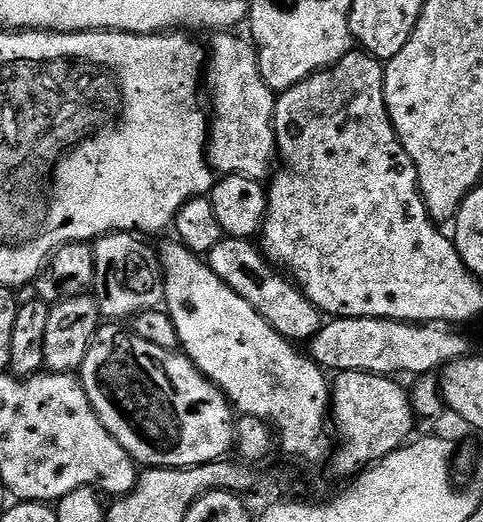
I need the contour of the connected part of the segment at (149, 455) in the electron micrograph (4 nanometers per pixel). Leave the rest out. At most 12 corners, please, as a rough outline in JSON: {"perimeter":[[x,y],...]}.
{"perimeter":[[100,326],[81,368],[109,433],[148,467],[237,439],[227,396],[179,351]]}

